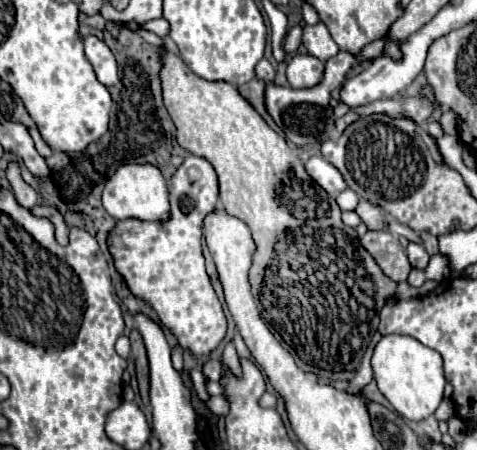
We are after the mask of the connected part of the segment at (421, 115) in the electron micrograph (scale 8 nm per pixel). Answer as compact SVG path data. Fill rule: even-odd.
M391 98L391 100L377 100L359 108L349 108L343 102L335 108L335 118L345 116L347 112L357 112L359 116L371 116L371 114L385 114L389 118L409 118L417 126L423 126L423 122L431 116L433 104L425 98Z

